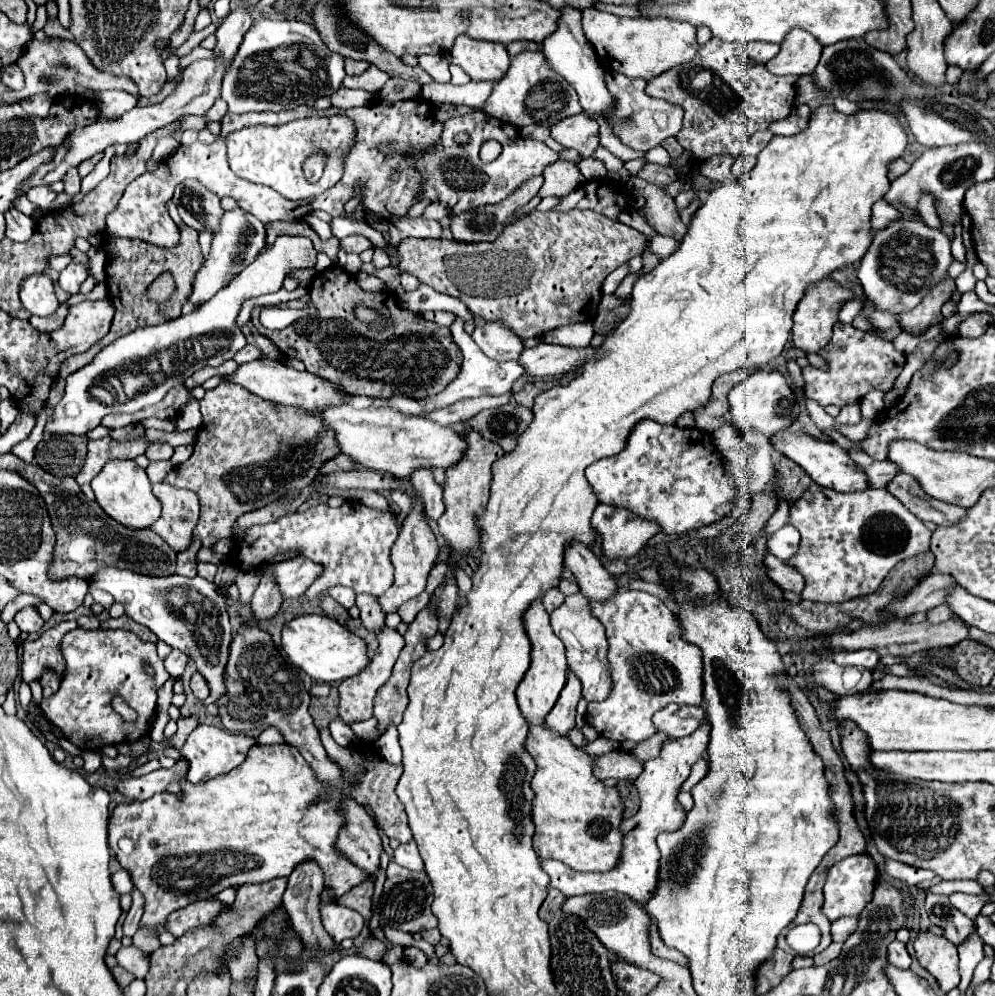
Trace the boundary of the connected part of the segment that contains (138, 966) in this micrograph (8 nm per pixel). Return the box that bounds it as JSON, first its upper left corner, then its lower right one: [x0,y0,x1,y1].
[118,946,150,978]

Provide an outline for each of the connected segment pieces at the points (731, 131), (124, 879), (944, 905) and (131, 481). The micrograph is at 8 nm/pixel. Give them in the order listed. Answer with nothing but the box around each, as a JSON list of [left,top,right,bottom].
[[646,38,798,162],[112,868,134,894],[926,892,976,946],[92,460,160,530]]

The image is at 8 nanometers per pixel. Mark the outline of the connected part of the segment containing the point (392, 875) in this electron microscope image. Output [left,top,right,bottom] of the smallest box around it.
[380,862,436,932]

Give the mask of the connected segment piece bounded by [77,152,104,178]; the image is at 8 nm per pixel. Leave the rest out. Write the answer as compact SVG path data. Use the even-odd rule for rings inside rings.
M100 152L94 156L92 156L92 158L89 158L88 160L85 160L84 162L82 162L78 167L78 172L80 174L81 178L84 178L85 176L87 176L90 172L93 171L94 167L96 166L96 164L102 160L102 158L104 157L104 152Z

